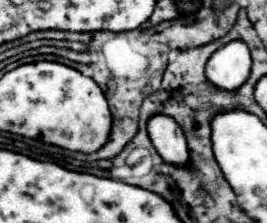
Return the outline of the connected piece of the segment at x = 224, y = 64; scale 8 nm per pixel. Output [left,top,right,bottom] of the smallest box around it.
[205,41,251,91]

